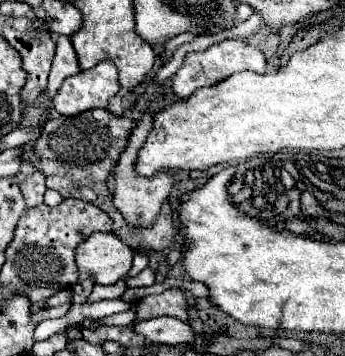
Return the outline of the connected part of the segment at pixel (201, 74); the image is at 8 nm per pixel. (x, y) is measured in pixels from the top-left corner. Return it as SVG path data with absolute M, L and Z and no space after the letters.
M224 40L224 42L218 42L202 52L188 52L180 70L176 74L170 76L170 82L172 82L172 92L186 100L190 98L198 88L204 88L204 86L212 86L212 84L218 84L220 80L228 78L230 74L234 72L244 72L244 70L250 70L250 72L258 72L258 74L264 74L266 72L266 58L264 54L246 44L246 42L240 42L240 40Z

